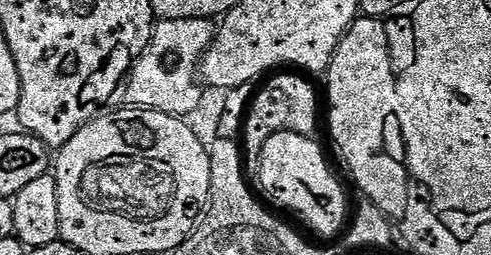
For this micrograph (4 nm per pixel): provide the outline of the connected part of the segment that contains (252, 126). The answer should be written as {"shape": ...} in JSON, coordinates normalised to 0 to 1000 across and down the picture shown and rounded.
{"shape":[[[564,286],[538,314],[540,345],[517,369],[499,459],[495,549],[499,545],[497,631],[501,659],[523,663],[532,651],[532,588],[560,522],[599,514],[611,529],[644,533],[646,478],[658,467],[658,404],[646,392],[646,357],[613,286]]]}

